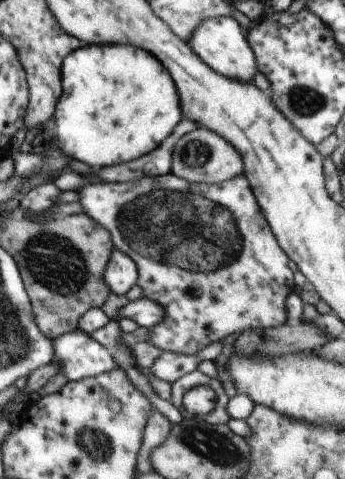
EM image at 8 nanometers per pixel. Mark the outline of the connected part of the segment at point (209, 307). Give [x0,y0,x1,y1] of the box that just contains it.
[77,173,296,356]

